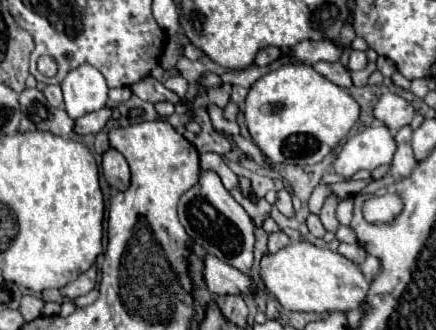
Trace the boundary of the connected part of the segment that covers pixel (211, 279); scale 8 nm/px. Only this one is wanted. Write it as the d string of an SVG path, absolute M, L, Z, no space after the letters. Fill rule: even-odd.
M205 254L203 258L203 278L207 284L207 290L217 294L217 296L227 296L227 294L249 294L253 284L247 274L239 272L237 268L229 266L227 262L219 260L213 254Z

